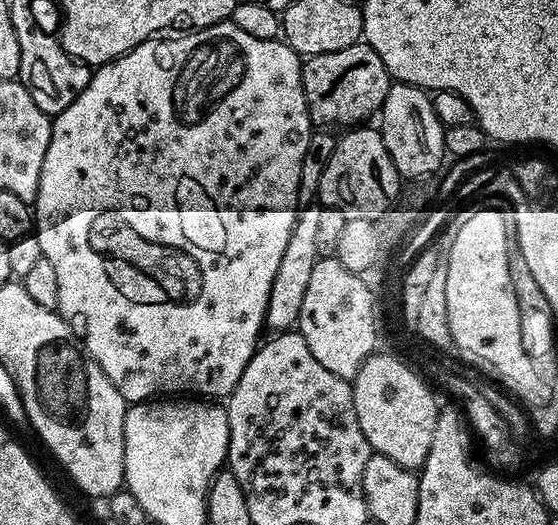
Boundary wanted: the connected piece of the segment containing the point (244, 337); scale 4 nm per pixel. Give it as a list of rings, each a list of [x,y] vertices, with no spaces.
[[[229,21],[217,23],[211,27],[190,29],[187,32],[187,35],[178,35],[175,39],[162,39],[166,37],[145,39],[143,43],[136,45],[119,59],[101,64],[91,74],[88,85],[82,90],[80,97],[76,97],[76,101],[72,101],[68,109],[53,116],[50,124],[52,137],[48,141],[48,153],[44,153],[44,169],[40,169],[38,195],[32,204],[34,231],[40,241],[42,258],[50,262],[53,271],[56,272],[56,281],[60,284],[60,301],[56,310],[63,321],[72,328],[86,354],[96,361],[96,365],[100,365],[100,369],[104,369],[108,381],[112,381],[112,385],[116,385],[118,392],[126,398],[127,404],[144,403],[155,397],[178,397],[183,393],[190,397],[229,397],[234,392],[248,361],[260,346],[258,334],[264,331],[266,310],[272,293],[272,281],[276,277],[276,269],[280,269],[280,257],[284,257],[284,249],[288,249],[288,237],[292,237],[294,221],[298,218],[300,210],[298,201],[300,164],[304,162],[304,149],[308,149],[308,141],[312,134],[310,110],[306,104],[306,94],[302,84],[303,60],[281,38],[252,37],[249,33],[244,33],[244,29],[236,29],[236,25]]]

